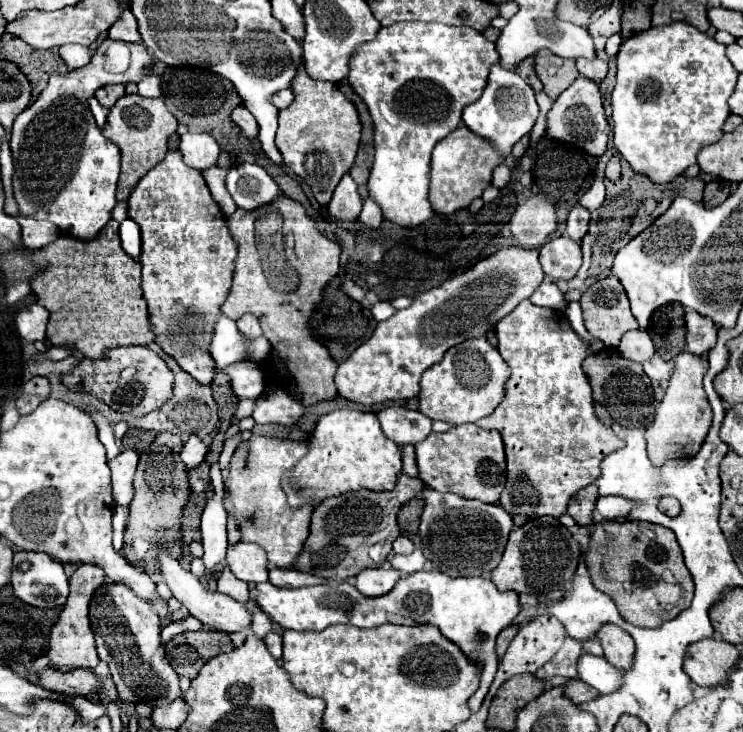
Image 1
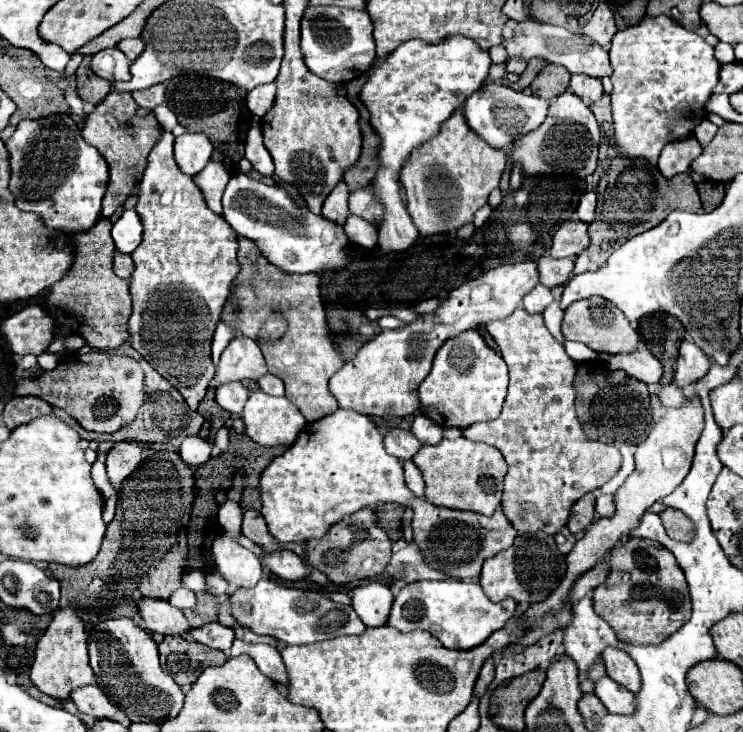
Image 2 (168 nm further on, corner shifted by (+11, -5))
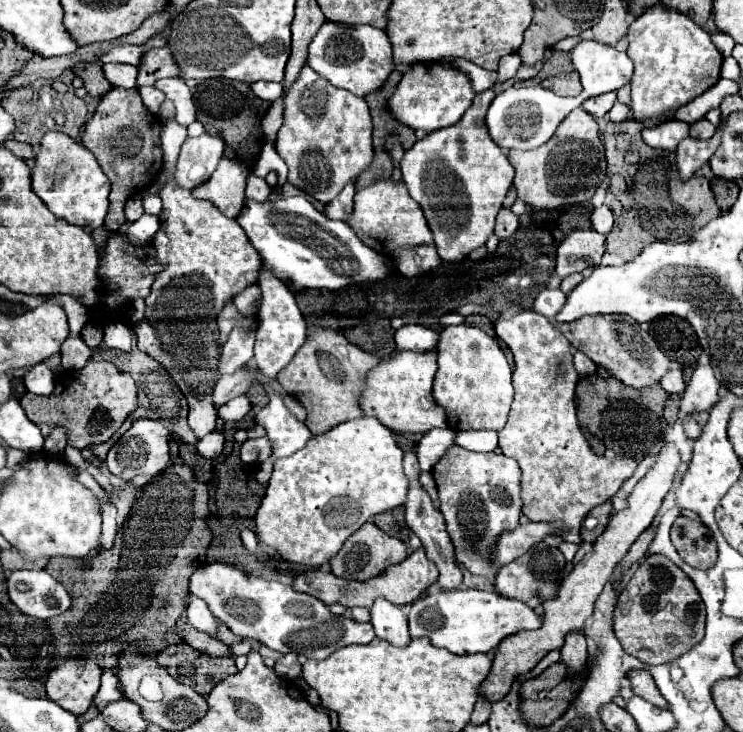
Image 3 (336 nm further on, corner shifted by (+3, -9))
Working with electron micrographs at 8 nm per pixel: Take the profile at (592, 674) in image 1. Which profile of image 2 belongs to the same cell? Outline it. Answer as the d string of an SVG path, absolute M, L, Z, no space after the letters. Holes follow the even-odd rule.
M603 677L595 683L595 695L603 701L609 713L617 715L633 715L635 713L635 695L625 687L617 685L613 679Z

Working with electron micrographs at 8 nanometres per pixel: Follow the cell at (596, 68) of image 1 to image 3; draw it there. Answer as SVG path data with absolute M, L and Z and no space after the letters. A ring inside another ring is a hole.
M603 93L603 95L597 95L597 97L585 99L581 107L583 107L587 113L591 113L595 119L601 119L601 117L605 117L605 113L609 113L609 109L613 107L615 99L617 99L615 93Z

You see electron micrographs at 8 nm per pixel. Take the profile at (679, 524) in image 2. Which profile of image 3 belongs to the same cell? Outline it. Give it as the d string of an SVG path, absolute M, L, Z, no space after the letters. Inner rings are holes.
M679 515L671 527L671 541L679 555L693 567L707 569L717 559L717 543L701 521Z

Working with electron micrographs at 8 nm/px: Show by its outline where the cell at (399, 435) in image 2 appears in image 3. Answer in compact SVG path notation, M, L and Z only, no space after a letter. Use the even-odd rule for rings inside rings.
M405 453L403 457L403 469L405 469L405 475L409 477L411 485L409 485L409 495L407 495L407 503L405 503L405 519L407 519L407 525L411 527L411 531L421 539L423 543L423 549L429 557L429 561L433 561L439 569L439 579L437 583L441 585L441 589L457 589L461 587L461 581L463 581L463 573L459 569L459 565L455 563L455 557L453 557L453 543L451 543L451 537L447 533L447 527L445 527L445 519L443 515L439 513L439 509L433 507L429 495L423 491L423 487L419 485L419 461L417 461L417 455L415 453Z

